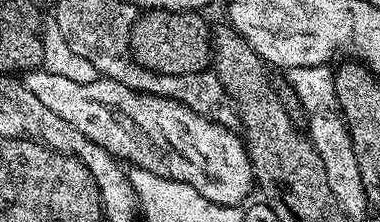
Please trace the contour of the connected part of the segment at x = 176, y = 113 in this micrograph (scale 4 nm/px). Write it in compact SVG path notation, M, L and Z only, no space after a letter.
M42 67L24 72L21 80L24 87L31 91L43 106L49 107L49 111L54 111L61 119L65 119L65 123L77 127L81 135L93 139L115 157L128 157L132 166L153 171L153 175L158 177L189 183L193 191L201 191L205 199L218 205L242 206L242 201L250 195L251 189L253 193L256 188L251 157L247 154L246 144L240 134L218 125L215 119L198 113L194 107L182 100L160 97L154 93L141 93L106 79L93 83L73 83L73 79L65 79L65 75L53 75L53 71Z

